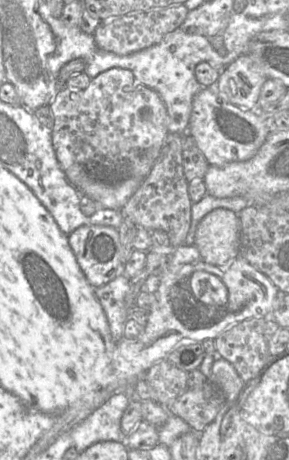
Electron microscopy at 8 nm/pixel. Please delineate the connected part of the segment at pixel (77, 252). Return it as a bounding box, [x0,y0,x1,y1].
[68,225,124,288]

